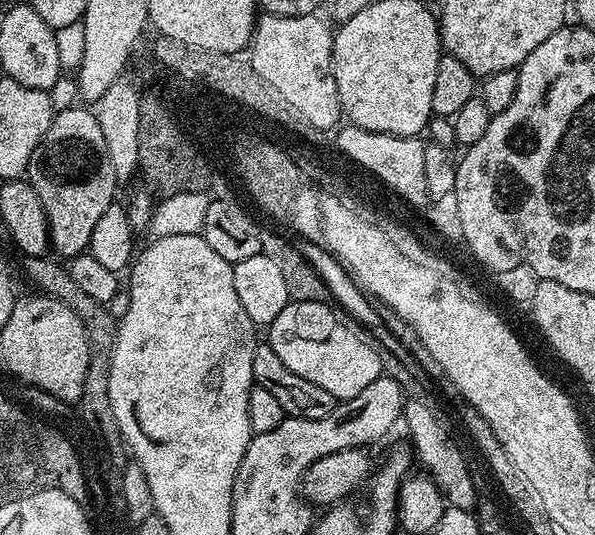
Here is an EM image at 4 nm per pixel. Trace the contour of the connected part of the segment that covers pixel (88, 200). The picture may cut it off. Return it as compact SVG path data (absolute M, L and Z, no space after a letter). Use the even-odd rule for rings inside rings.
M74 104L65 111L54 113L51 128L47 128L47 136L31 152L27 180L31 188L35 188L35 196L39 196L39 204L43 204L43 212L49 225L49 245L58 259L68 260L86 253L91 240L91 231L107 208L114 205L119 189L115 176L115 168L111 168L111 156L107 156L107 140L103 140L103 128L99 128L99 120L92 109L80 110Z

